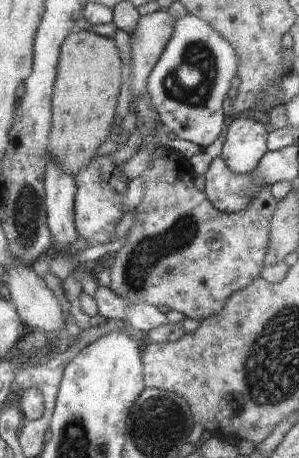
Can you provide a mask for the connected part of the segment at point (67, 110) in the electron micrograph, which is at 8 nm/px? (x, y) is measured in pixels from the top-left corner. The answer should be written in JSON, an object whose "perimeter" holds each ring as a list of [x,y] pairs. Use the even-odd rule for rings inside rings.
{"perimeter":[[[80,30],[66,40],[53,97],[54,127],[50,151],[51,159],[62,163],[74,177],[90,167],[98,157],[100,147],[110,139],[127,72],[116,39]]]}

